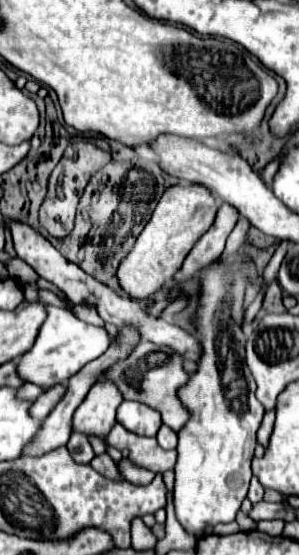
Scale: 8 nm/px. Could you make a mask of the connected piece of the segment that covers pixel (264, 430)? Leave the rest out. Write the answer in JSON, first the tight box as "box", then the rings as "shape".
{"box":[259,409,275,447],"shape":[[[271,409],[271,413],[265,413],[263,423],[259,427],[259,443],[263,443],[265,447],[267,447],[267,441],[271,437],[271,431],[273,431],[273,421],[275,421],[275,409]]]}

